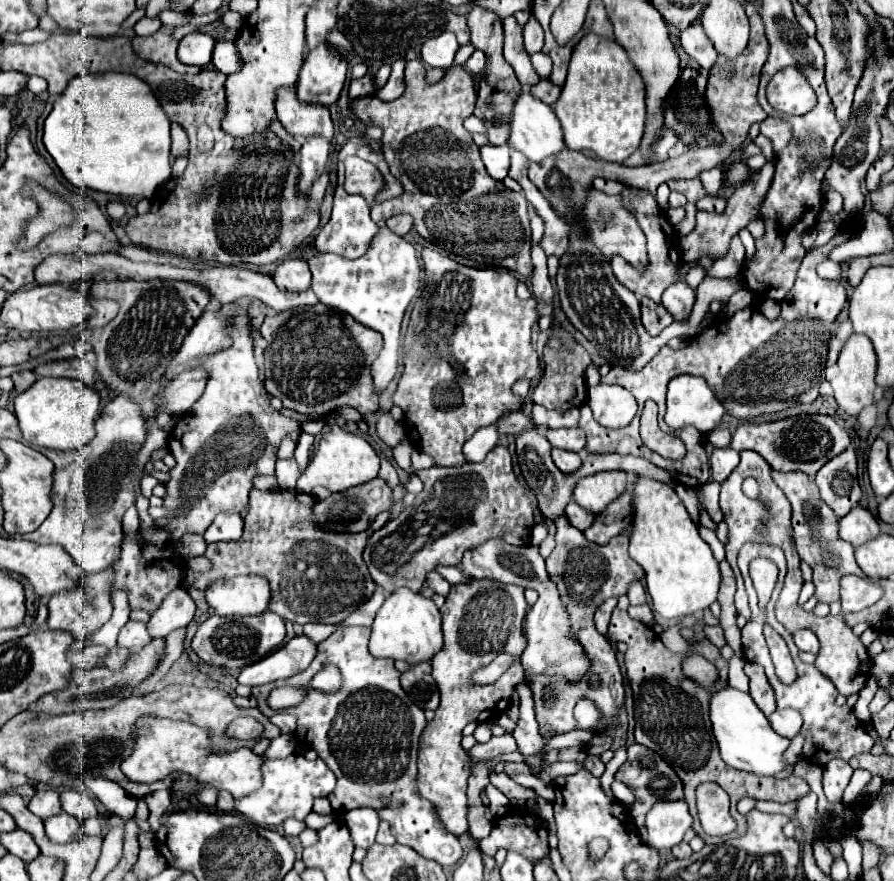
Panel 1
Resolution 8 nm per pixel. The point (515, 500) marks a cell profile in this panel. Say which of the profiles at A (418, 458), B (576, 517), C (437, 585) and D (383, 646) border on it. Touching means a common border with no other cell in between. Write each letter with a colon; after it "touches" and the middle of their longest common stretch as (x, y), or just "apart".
A: touches (424, 467)
B: apart
C: touches (428, 573)
D: touches (403, 587)

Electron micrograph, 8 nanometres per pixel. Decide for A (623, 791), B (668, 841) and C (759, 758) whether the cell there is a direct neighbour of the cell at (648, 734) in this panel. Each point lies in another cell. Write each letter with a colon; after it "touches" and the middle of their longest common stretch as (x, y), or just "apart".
A: apart
B: touches (689, 812)
C: touches (720, 753)

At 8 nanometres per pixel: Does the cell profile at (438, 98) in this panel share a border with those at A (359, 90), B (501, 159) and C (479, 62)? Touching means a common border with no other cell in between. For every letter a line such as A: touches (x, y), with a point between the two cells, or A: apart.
A: touches (362, 96)
B: touches (486, 169)
C: touches (468, 71)

